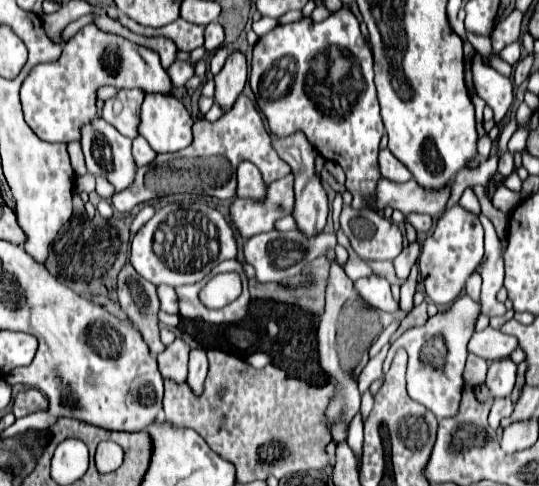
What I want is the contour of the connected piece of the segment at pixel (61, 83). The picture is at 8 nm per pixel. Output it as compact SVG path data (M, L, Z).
M86 25L82 27L74 37L68 39L68 43L62 49L62 55L54 63L36 65L32 73L24 79L20 89L20 101L24 109L26 123L32 127L34 133L38 133L40 139L50 143L72 143L82 139L82 127L94 123L98 119L98 107L96 107L96 91L100 87L112 85L116 89L140 89L146 95L158 93L158 95L174 95L174 85L168 75L168 71L162 65L148 65L144 57L140 55L140 45L106 33L98 25Z

